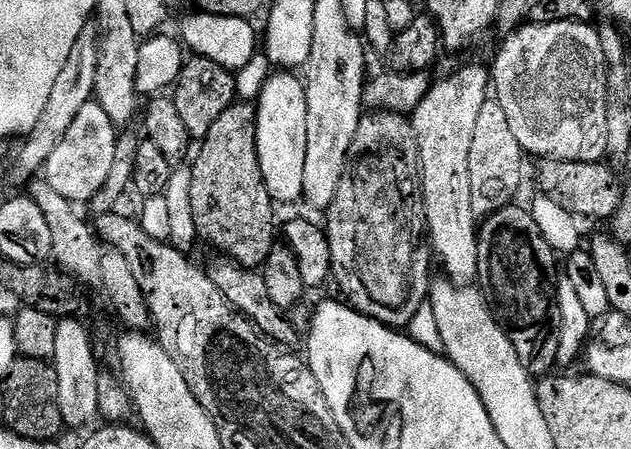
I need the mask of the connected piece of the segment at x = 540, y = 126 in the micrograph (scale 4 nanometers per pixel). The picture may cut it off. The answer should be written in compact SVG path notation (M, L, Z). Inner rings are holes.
M532 21L526 22L524 25L517 28L516 31L510 31L504 36L505 39L501 43L501 48L497 51L497 56L494 57L493 63L491 62L491 87L495 92L495 99L503 107L505 113L507 113L508 124L511 125L511 130L515 133L515 138L519 141L519 145L525 153L531 153L531 151L545 151L544 153L551 159L566 159L573 162L593 162L600 163L606 158L607 155L607 109L609 108L609 82L607 81L607 61L603 57L603 45L599 41L599 33L597 27L590 25L589 23L534 23Z

